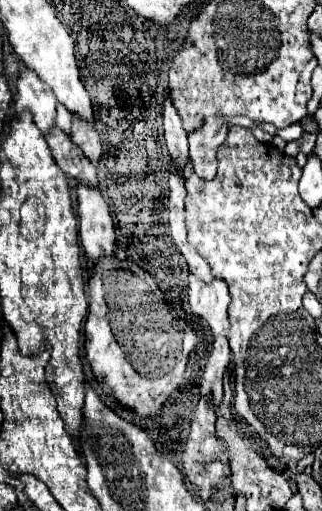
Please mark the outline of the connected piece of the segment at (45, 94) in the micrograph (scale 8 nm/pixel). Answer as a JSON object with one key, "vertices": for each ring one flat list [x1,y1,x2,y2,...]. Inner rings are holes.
{"vertices":[[24,69,24,73,18,79,18,99,16,99,16,113,32,113,32,119,36,127,42,131,42,135,48,135,56,121,56,105,54,93,46,83,42,83,34,71]]}

